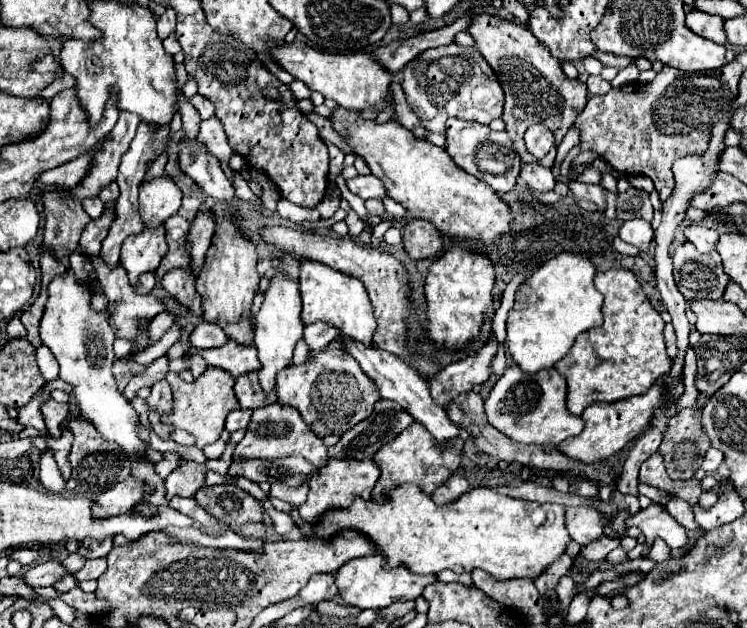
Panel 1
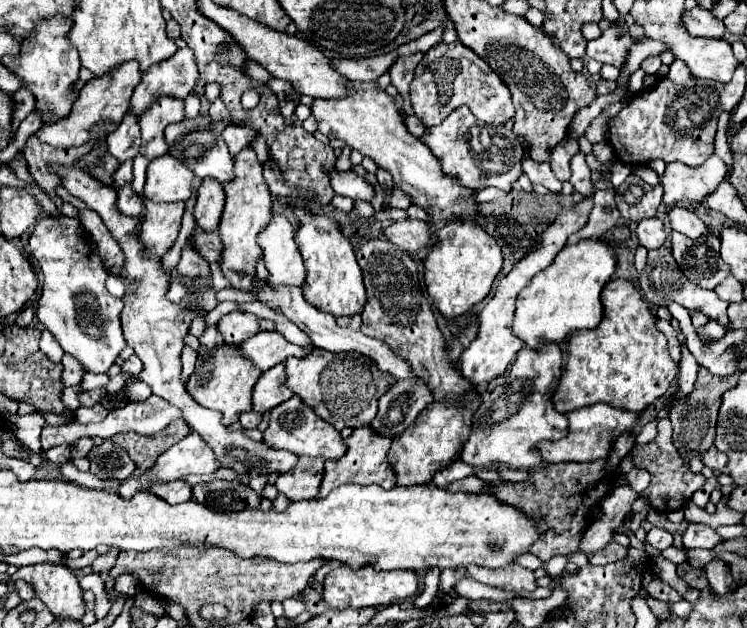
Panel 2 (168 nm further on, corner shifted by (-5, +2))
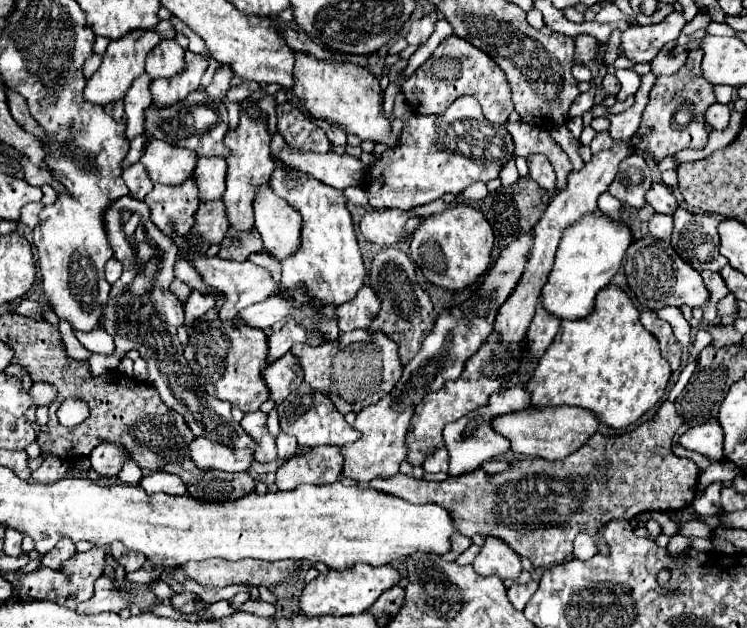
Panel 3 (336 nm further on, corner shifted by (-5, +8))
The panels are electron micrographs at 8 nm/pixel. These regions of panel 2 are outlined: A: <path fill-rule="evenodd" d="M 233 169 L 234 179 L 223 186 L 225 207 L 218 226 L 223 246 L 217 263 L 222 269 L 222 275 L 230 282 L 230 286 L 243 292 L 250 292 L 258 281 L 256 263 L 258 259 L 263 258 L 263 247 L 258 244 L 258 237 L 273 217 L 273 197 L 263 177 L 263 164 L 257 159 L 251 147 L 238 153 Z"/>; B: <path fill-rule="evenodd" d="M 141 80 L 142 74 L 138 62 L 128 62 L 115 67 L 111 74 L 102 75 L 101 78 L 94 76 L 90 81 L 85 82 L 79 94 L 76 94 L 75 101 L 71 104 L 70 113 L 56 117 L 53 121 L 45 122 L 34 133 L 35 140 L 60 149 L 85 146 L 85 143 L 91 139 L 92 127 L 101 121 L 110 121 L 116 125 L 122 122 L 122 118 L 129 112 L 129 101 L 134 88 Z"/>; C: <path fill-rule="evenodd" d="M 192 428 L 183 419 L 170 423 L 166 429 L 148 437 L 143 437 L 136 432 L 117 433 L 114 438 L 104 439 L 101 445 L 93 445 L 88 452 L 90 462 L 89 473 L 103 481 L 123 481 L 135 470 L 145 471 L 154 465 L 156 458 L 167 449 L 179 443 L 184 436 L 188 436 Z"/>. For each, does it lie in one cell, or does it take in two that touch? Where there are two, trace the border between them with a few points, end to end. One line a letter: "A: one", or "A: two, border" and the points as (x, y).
A: one
B: one
C: two, border (113, 438), (114, 441), (125, 449), (137, 469)

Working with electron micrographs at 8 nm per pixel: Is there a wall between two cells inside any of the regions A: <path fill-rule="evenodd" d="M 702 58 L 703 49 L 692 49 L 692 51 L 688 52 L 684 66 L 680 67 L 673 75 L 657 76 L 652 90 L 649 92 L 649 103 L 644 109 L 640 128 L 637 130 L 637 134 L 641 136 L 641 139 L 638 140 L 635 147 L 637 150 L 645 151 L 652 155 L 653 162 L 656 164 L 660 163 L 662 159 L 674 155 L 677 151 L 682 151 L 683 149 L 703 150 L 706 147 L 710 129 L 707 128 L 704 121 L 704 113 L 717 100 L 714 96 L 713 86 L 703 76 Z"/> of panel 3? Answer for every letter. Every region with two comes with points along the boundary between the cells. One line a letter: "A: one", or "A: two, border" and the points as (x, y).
A: one

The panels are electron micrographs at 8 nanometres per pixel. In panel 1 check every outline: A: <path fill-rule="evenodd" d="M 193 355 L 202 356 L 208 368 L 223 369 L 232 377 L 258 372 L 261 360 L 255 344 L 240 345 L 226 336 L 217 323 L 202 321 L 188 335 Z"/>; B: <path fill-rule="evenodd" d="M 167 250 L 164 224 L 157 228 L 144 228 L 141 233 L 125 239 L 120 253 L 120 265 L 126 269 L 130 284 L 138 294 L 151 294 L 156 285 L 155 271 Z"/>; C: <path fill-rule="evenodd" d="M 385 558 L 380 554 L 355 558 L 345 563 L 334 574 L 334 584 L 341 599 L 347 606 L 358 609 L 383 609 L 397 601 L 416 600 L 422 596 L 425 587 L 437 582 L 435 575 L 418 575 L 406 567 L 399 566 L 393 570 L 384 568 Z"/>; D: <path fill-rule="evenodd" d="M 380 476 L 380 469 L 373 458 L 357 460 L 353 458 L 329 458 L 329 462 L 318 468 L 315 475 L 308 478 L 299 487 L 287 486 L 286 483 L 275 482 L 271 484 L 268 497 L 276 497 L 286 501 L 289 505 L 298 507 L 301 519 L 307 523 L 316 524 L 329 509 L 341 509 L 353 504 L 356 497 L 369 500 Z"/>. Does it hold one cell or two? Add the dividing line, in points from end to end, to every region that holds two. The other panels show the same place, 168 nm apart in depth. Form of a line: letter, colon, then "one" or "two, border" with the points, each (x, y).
A: two, border (230, 340), (212, 348), (193, 350)
B: two, border (154, 271), (144, 272), (133, 285)
C: one
D: two, border (307, 481), (308, 492), (298, 508)

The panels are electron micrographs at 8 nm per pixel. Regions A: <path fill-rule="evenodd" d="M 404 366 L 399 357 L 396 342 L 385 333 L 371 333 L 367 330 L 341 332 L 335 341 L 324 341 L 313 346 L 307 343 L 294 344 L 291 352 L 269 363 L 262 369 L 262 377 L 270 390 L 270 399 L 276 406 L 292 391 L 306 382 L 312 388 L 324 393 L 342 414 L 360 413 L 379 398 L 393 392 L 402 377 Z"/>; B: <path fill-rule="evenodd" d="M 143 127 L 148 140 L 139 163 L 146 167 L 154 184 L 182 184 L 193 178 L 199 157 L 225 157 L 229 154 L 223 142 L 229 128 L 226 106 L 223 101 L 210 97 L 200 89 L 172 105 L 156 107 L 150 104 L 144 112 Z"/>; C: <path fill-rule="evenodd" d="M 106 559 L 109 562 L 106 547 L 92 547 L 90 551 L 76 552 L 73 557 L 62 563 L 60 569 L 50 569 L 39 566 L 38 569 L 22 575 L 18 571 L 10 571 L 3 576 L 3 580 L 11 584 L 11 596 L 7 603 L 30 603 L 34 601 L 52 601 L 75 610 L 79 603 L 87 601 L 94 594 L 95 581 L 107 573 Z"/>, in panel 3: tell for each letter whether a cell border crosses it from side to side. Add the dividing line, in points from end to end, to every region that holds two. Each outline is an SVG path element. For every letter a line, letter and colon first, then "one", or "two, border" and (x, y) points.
A: two, border (291, 351), (300, 361), (303, 381)
B: two, border (148, 138), (157, 138), (177, 146), (185, 146), (191, 149), (198, 158)
C: one

